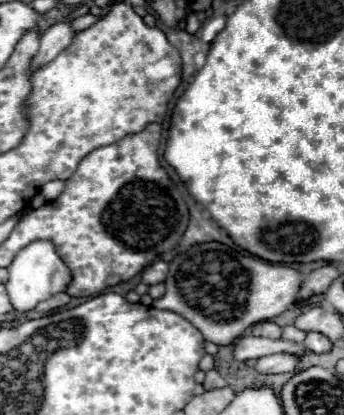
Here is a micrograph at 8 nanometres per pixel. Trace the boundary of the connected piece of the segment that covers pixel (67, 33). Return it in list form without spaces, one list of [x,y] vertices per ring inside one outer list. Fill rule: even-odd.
[[[58,22],[58,24],[50,26],[50,28],[42,34],[40,50],[38,50],[38,54],[34,56],[30,70],[36,72],[36,70],[40,70],[42,66],[46,66],[48,62],[52,62],[52,60],[72,42],[72,36],[74,36],[74,30],[70,28],[68,22]]]

